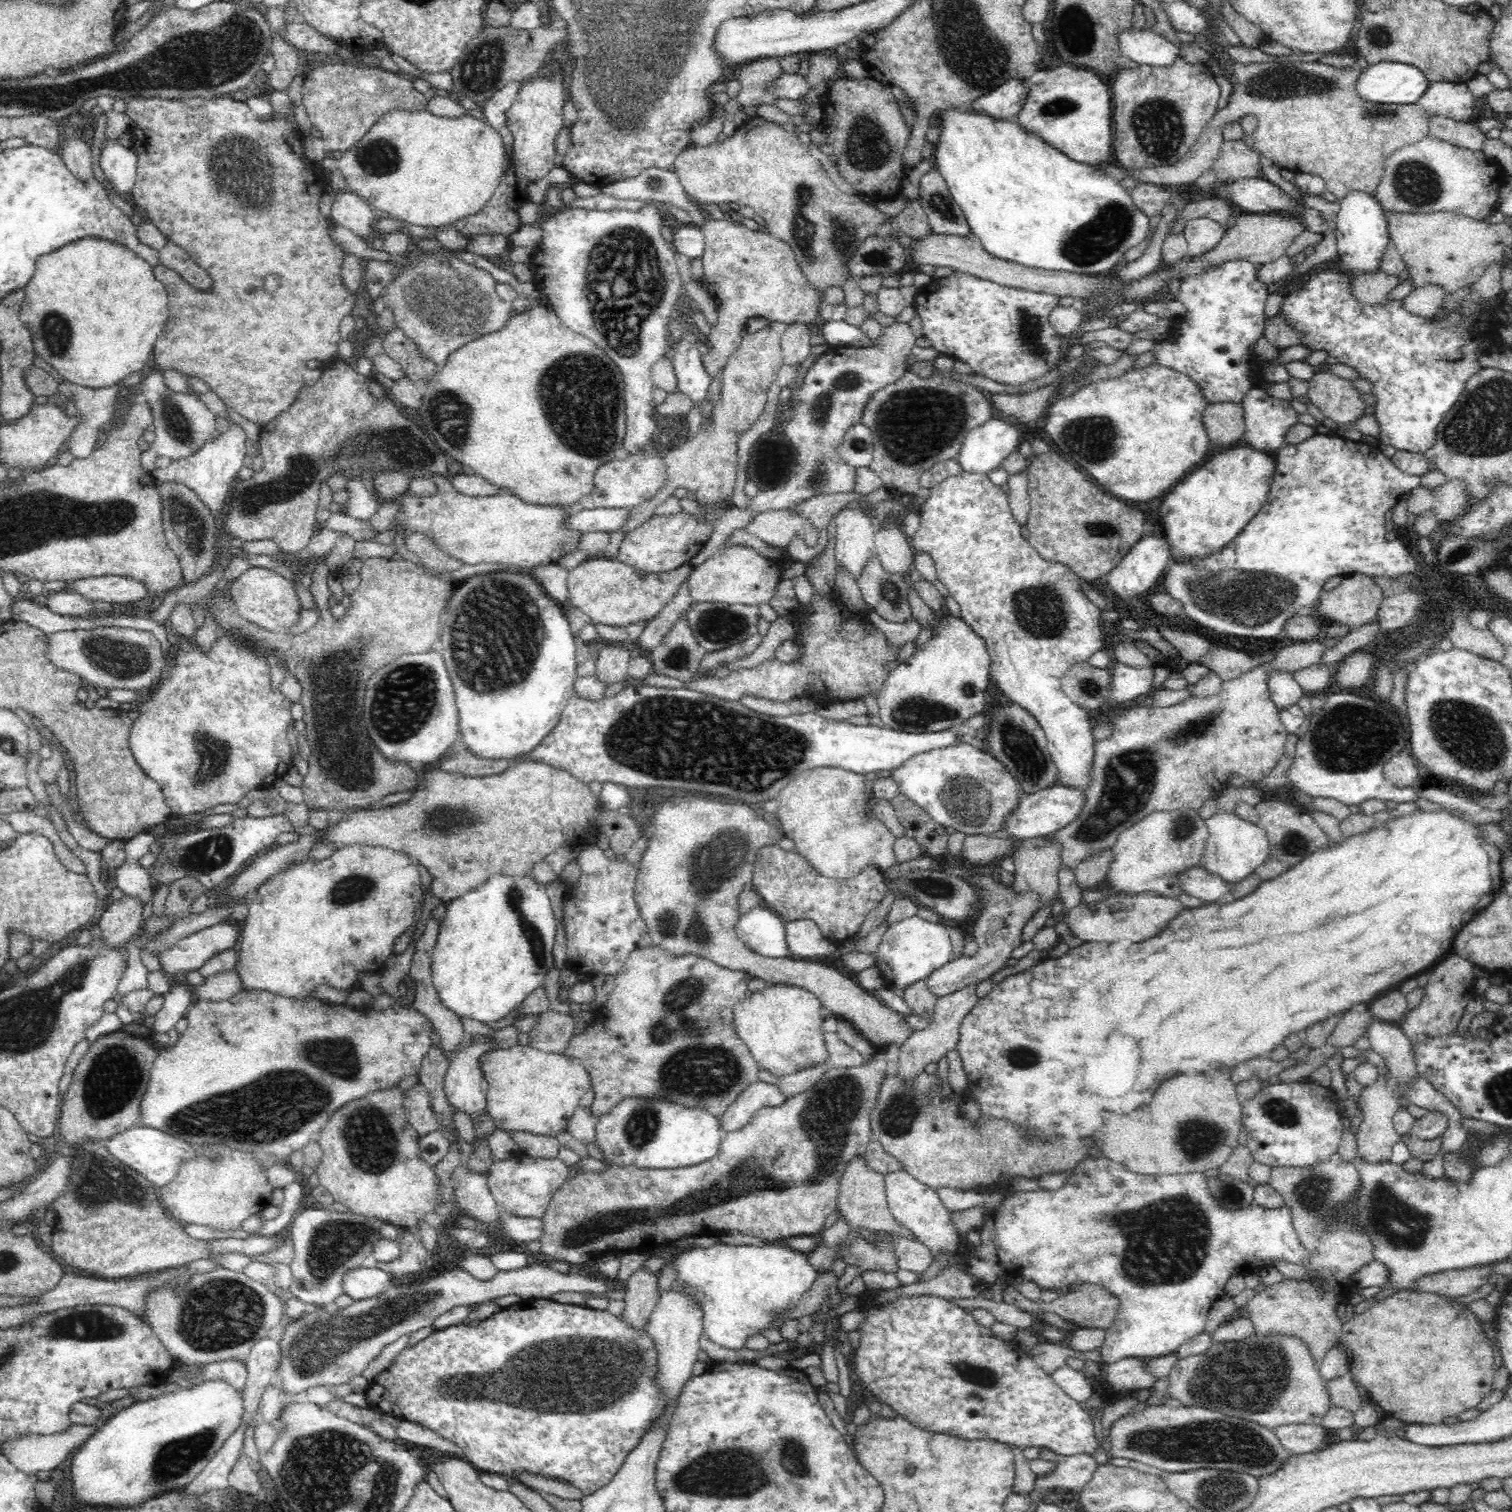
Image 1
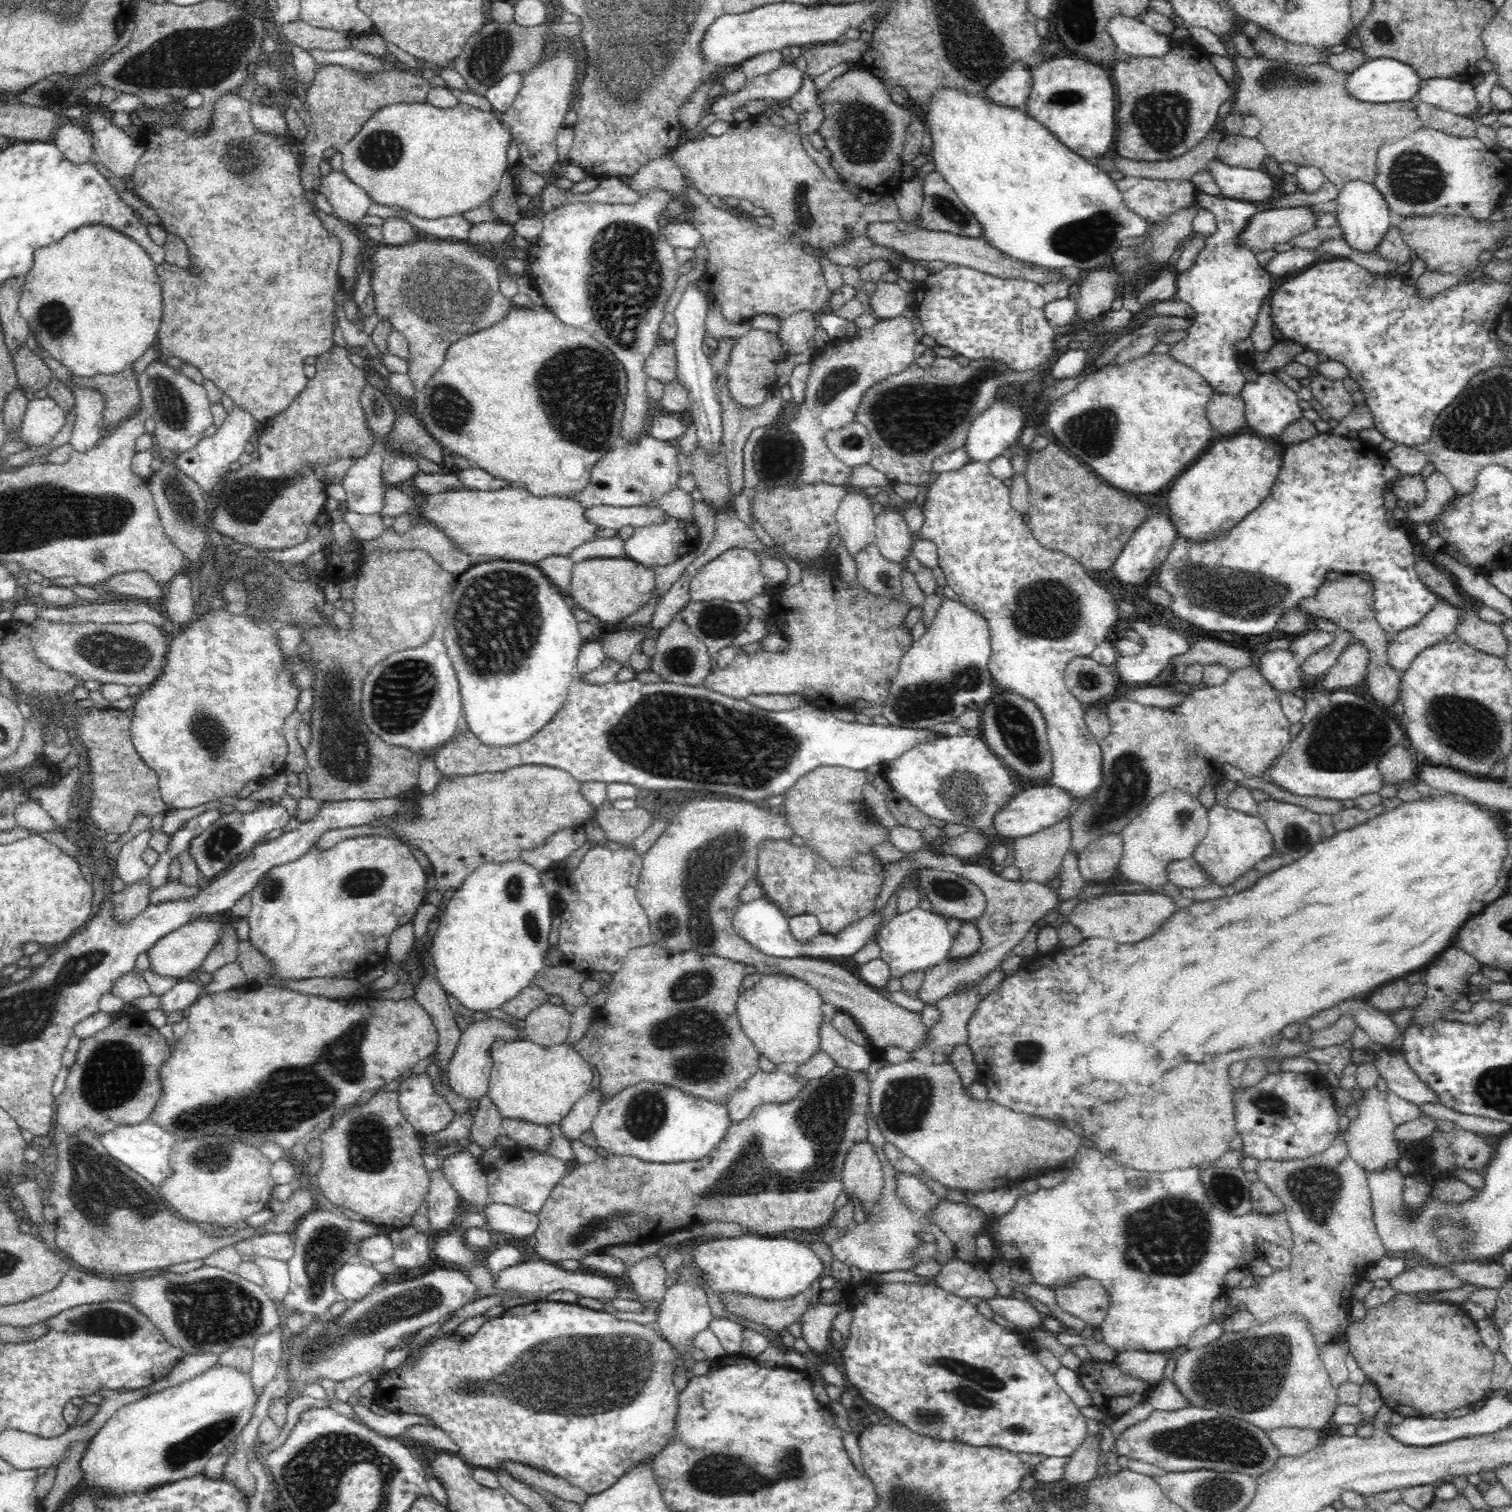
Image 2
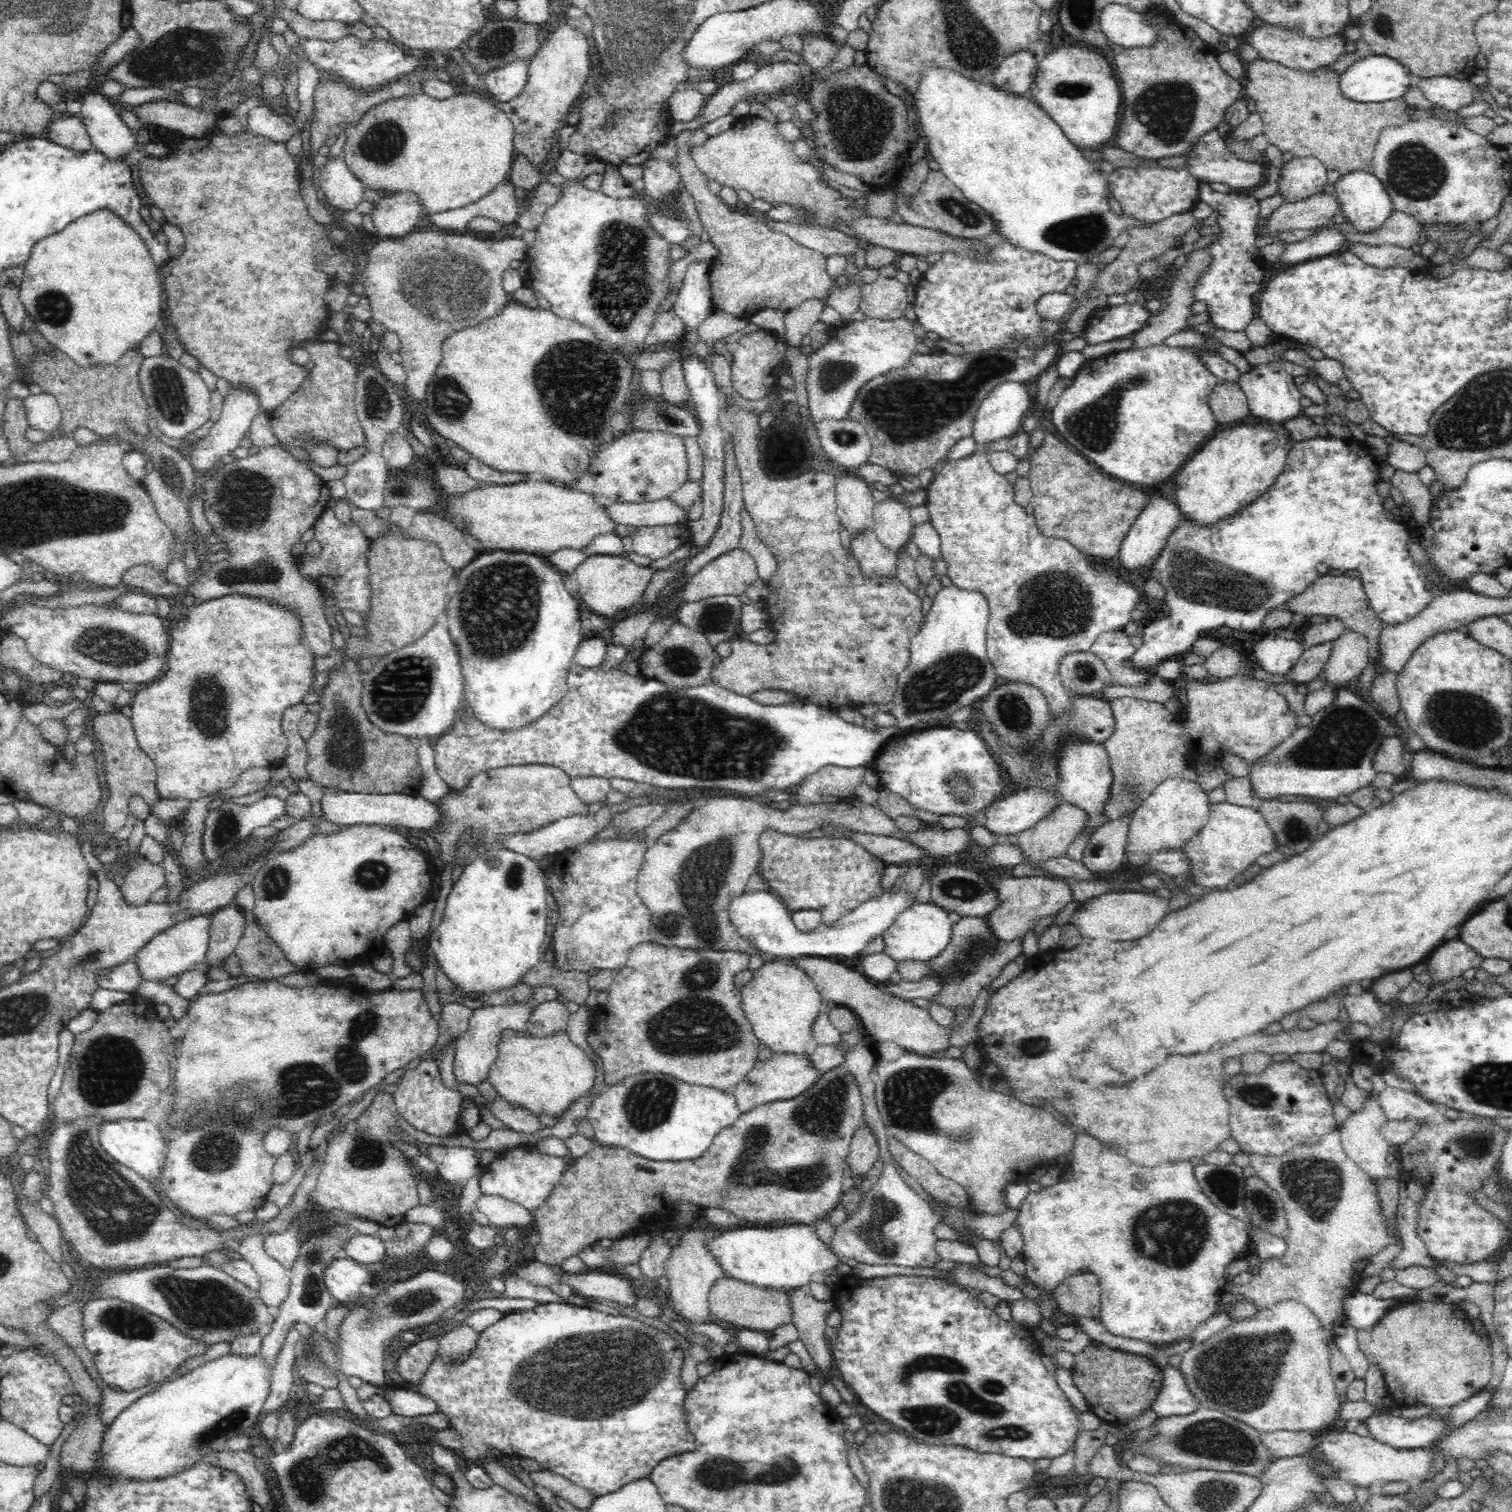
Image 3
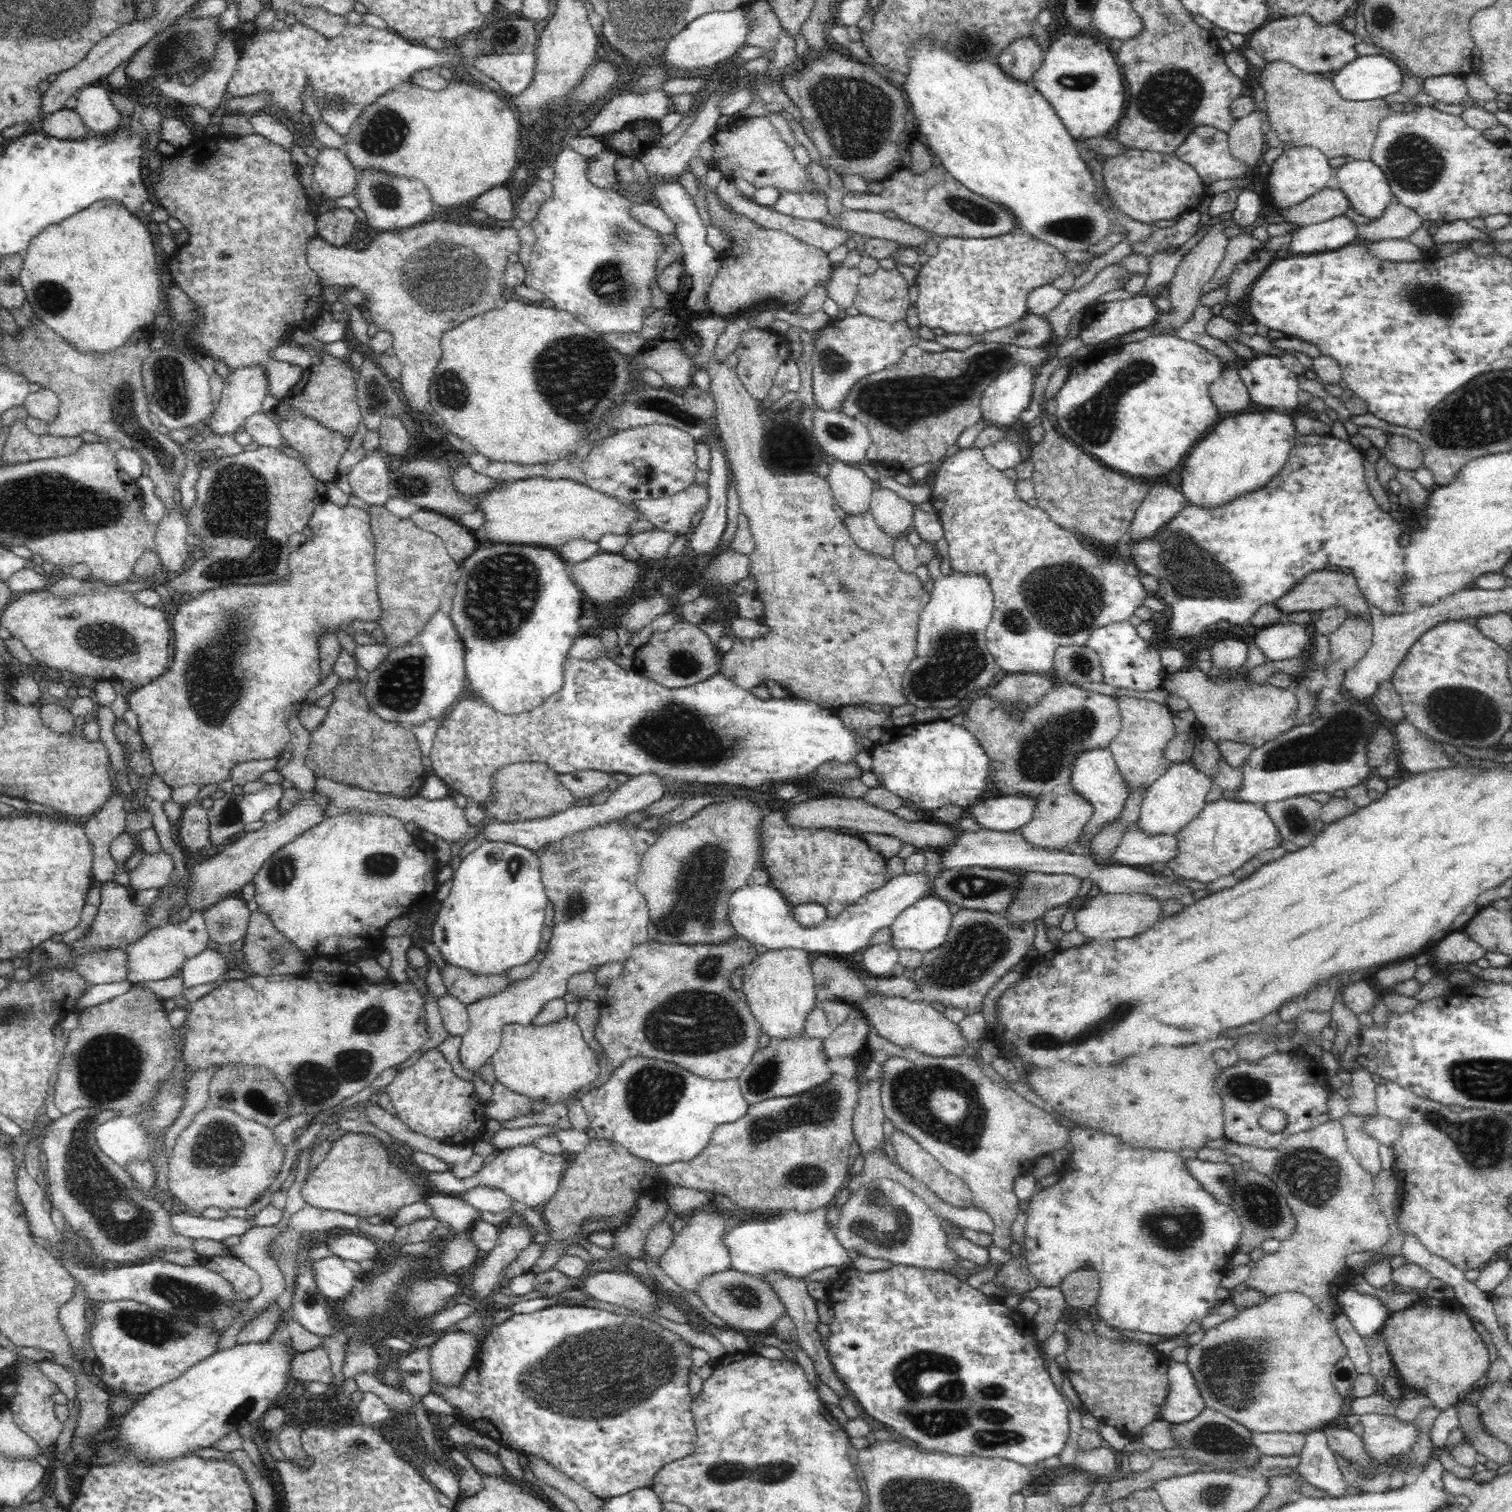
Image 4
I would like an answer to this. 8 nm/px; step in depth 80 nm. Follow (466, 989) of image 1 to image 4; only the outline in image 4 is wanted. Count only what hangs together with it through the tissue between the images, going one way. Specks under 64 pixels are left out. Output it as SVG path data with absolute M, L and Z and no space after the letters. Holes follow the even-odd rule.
M486 840L464 856L452 878L449 895L441 902L432 928L432 944L446 962L478 973L503 973L508 967L531 963L539 951L548 897L541 881L538 852L511 841Z

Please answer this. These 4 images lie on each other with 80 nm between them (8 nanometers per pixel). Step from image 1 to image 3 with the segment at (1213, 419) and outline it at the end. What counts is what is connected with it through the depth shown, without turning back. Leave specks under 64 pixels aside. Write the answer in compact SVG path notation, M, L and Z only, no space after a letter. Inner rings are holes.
M1220 381L1210 393L1208 405L1220 426L1249 418L1246 393L1236 381Z

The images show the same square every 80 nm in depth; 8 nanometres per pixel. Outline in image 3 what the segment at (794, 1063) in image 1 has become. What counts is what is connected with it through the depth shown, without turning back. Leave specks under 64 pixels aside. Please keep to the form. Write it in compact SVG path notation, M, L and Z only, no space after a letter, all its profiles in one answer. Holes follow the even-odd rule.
M766 957L758 970L750 971L749 979L740 989L745 1014L760 1043L770 1047L770 1052L794 1051L802 1054L815 1045L812 1024L821 1011L821 995L794 957Z

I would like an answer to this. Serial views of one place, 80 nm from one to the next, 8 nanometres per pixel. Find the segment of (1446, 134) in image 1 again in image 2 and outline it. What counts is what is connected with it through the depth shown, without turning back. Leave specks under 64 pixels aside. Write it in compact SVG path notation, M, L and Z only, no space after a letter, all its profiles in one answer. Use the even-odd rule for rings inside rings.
M1414 98L1409 102L1414 105L1416 115L1420 117L1423 124L1446 131L1446 133L1454 133L1460 136L1476 136L1476 126L1478 124L1470 116L1459 116L1458 114L1435 108L1430 104L1425 104L1418 98Z

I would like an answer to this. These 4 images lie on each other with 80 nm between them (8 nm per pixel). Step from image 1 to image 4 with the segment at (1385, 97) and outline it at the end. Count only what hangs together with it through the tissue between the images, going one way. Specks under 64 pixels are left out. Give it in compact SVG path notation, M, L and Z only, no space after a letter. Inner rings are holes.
M1384 55L1360 56L1329 80L1340 98L1364 102L1399 92L1403 84L1401 69L1395 60Z

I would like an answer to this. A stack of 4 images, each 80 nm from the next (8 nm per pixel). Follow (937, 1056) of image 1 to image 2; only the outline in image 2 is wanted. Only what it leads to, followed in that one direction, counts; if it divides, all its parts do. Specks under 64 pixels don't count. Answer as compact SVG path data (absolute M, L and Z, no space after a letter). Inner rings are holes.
M977 987L971 990L966 995L946 996L936 1002L944 1019L932 1027L929 1043L922 1050L935 1054L942 1052L947 1045L966 1044L969 1040L968 1022L980 1002Z

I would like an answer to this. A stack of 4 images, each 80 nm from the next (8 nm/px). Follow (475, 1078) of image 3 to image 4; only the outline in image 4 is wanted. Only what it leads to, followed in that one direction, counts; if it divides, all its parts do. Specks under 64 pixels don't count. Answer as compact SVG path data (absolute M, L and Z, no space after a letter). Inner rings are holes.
M624 817L591 827L584 827L568 833L558 840L549 842L538 850L541 864L541 881L545 886L552 908L554 908L554 928L544 958L539 961L531 975L520 979L508 979L508 984L500 992L490 993L466 1005L470 1025L462 1036L459 1048L460 1062L472 1073L480 1073L482 1064L492 1058L500 1046L501 1029L504 1024L528 1025L550 1000L562 999L568 993L568 980L574 974L586 972L592 966L600 966L610 961L625 961L635 946L650 940L647 926L649 910L644 896L637 888L638 872L646 851L658 840L659 829L640 828L624 820Z

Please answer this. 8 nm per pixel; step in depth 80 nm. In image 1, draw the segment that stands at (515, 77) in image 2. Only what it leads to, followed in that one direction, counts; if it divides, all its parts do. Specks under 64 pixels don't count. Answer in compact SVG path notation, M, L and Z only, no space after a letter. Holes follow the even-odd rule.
M510 80L506 82L500 90L497 90L486 100L484 104L484 114L488 123L492 123L492 127L496 127L496 131L500 131L503 136L506 156L508 160L512 158L512 131L506 125L506 112L512 107L520 90L521 82L518 80Z

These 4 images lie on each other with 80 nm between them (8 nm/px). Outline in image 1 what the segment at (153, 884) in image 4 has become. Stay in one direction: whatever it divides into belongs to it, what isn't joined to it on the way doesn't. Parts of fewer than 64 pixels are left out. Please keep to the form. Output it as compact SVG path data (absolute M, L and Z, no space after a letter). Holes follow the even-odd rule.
M125 894L120 900L110 901L97 925L102 931L102 937L114 947L126 946L126 942L138 930L144 906L142 897L138 895Z

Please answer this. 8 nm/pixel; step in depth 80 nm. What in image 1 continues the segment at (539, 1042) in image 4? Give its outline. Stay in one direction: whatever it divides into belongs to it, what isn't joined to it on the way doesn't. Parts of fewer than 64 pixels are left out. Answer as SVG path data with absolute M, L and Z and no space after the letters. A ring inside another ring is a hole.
M510 1045L508 1048L494 1048L486 1051L481 1060L484 1073L487 1074L487 1106L488 1113L496 1121L499 1130L524 1130L533 1134L546 1134L556 1136L565 1132L566 1123L572 1116L580 1098L588 1092L592 1085L591 1074L587 1072L584 1064L574 1056L567 1056L565 1052L544 1052L532 1045Z

